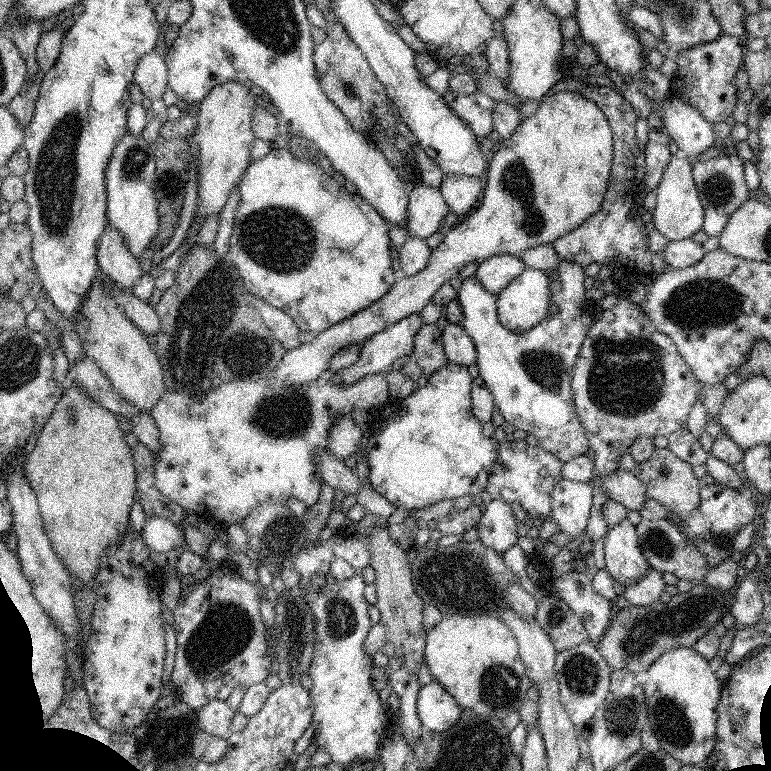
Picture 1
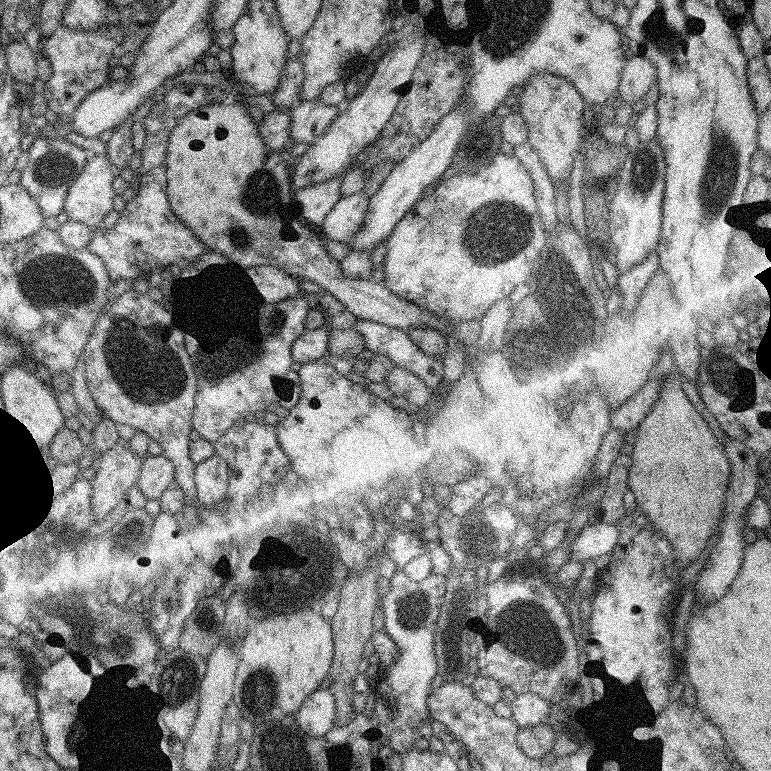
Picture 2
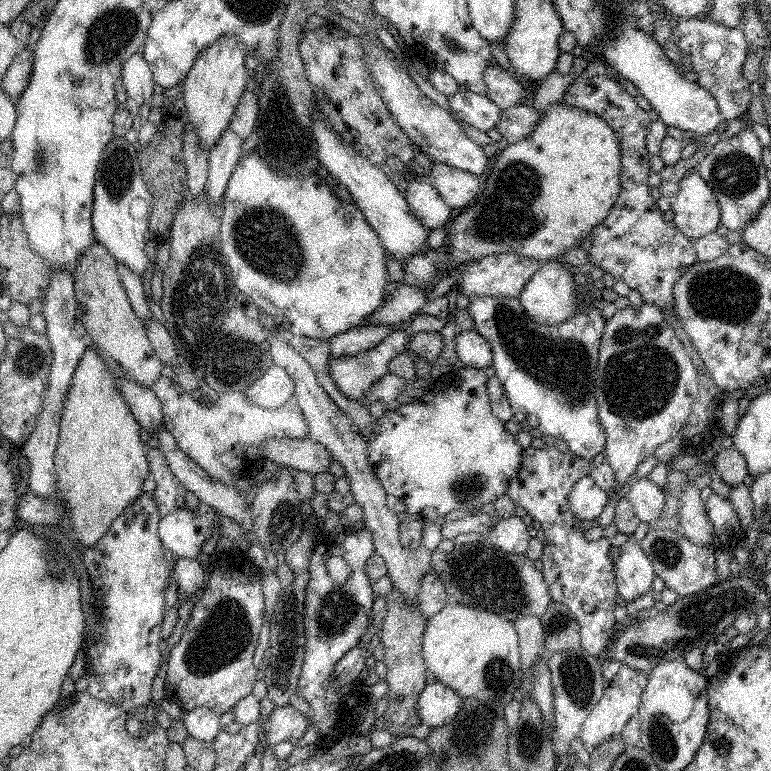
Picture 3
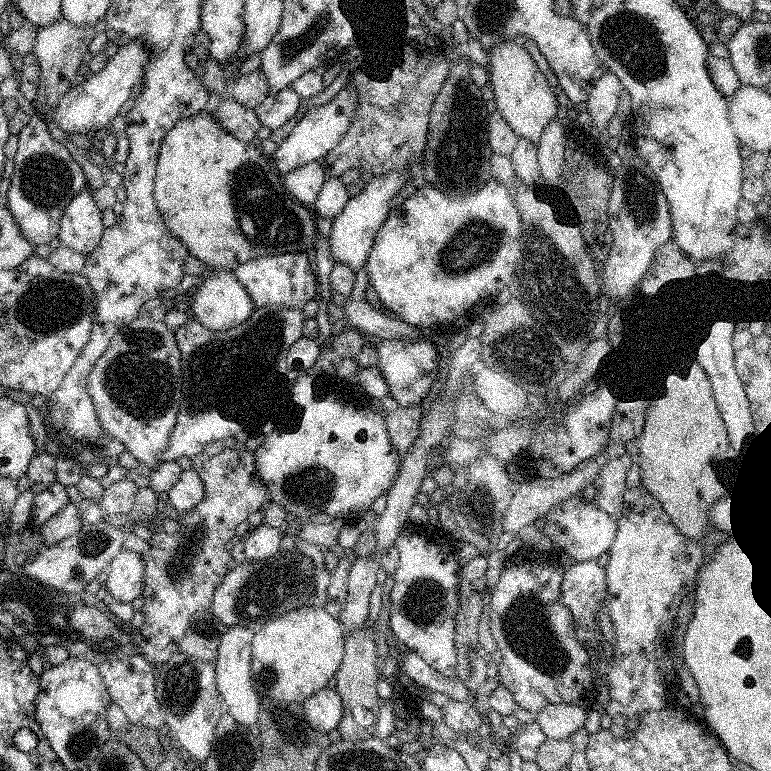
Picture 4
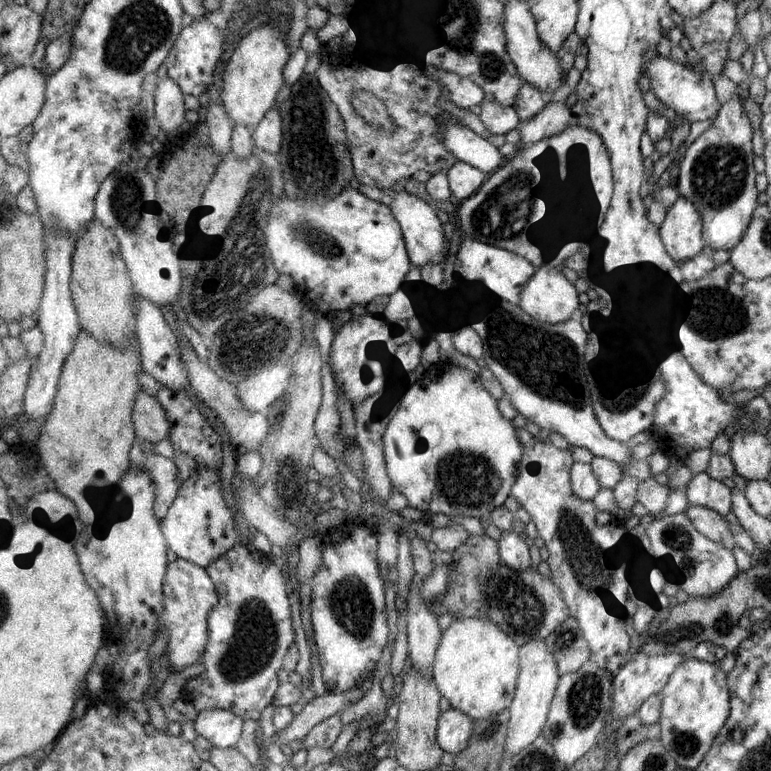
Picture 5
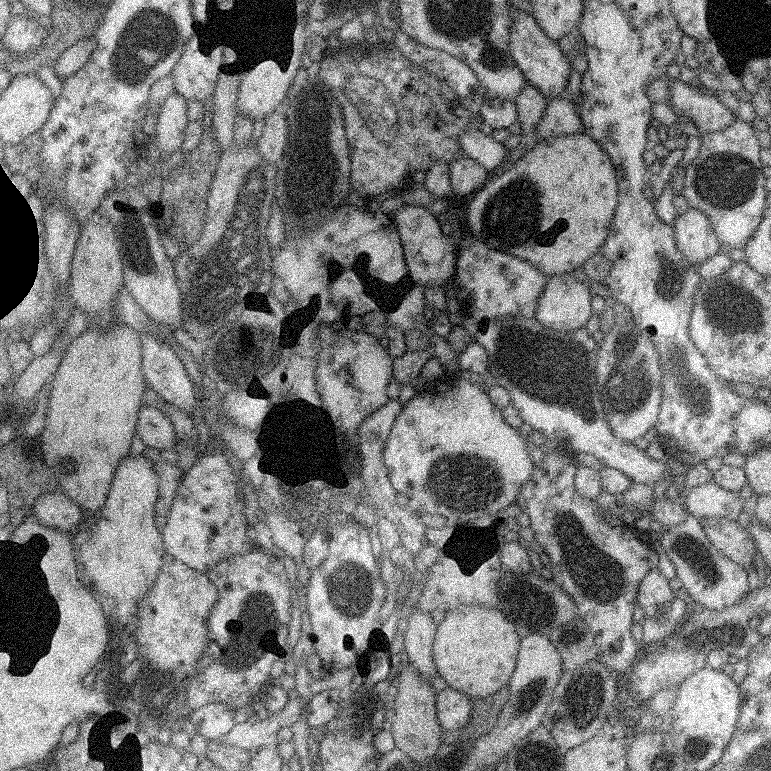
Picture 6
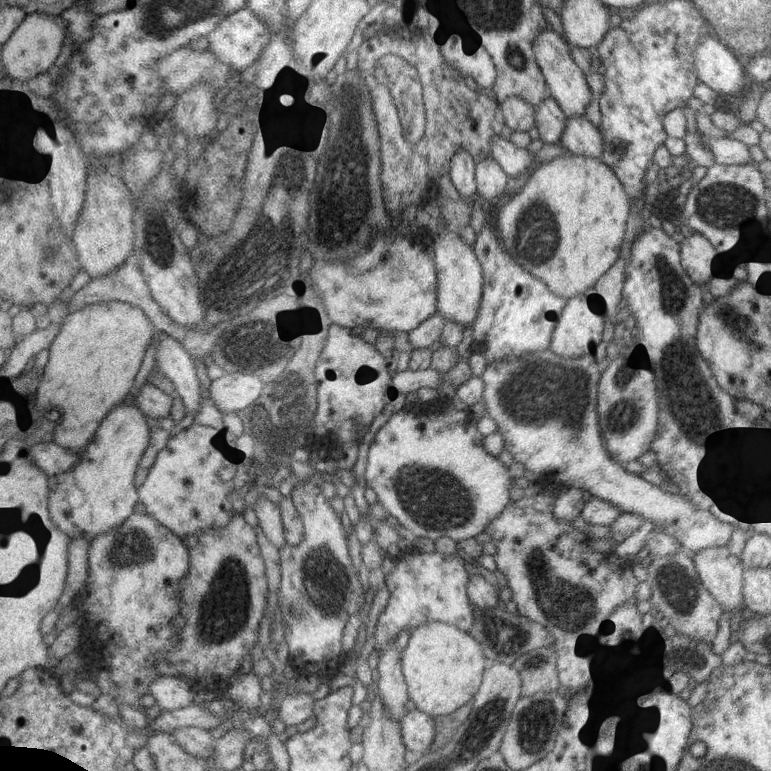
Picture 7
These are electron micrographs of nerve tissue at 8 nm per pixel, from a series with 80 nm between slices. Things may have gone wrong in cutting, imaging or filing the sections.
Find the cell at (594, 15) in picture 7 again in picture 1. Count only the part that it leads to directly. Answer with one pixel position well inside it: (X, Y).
(532, 33)

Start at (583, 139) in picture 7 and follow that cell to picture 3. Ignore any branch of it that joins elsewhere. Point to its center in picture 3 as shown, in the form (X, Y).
(517, 123)

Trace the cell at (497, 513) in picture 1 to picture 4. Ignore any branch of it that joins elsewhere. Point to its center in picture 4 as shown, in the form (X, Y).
(266, 542)

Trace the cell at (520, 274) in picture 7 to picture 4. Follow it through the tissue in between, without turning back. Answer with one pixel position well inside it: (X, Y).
(286, 279)

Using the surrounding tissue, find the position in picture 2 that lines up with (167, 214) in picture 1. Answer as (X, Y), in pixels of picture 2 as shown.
(606, 213)

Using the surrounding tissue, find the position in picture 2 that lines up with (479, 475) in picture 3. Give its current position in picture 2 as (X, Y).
(313, 456)

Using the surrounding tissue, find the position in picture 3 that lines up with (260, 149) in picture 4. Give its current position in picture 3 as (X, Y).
(506, 152)

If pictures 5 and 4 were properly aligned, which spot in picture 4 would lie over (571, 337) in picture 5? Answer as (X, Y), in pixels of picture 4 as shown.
(190, 343)

